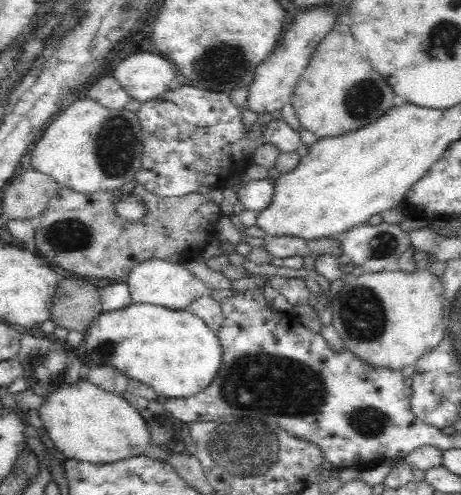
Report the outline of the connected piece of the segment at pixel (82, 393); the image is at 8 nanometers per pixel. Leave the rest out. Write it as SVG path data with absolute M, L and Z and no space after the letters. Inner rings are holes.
M88 379L62 384L42 400L37 411L43 429L66 459L107 464L143 455L151 443L150 430L141 413L123 396L108 392Z

